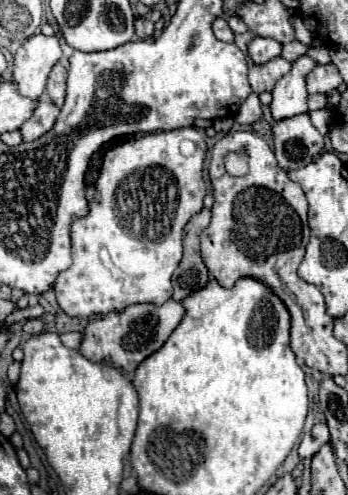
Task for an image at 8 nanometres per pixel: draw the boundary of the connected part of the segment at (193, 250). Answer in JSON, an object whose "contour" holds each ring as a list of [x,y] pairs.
{"contour":[[[203,209],[185,225],[185,235],[183,235],[185,251],[173,275],[173,285],[175,285],[173,299],[175,301],[183,301],[187,295],[207,287],[209,283],[209,273],[199,251],[199,235],[209,225],[209,221],[211,221],[211,209]]]}

